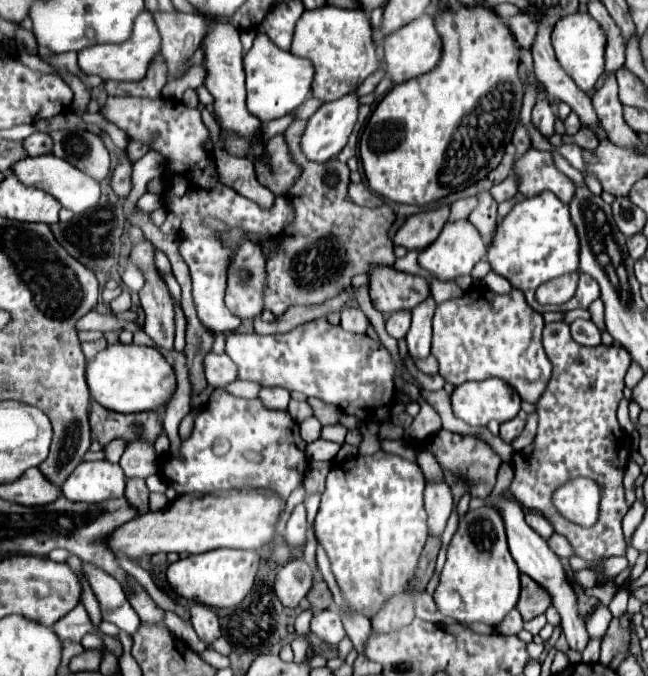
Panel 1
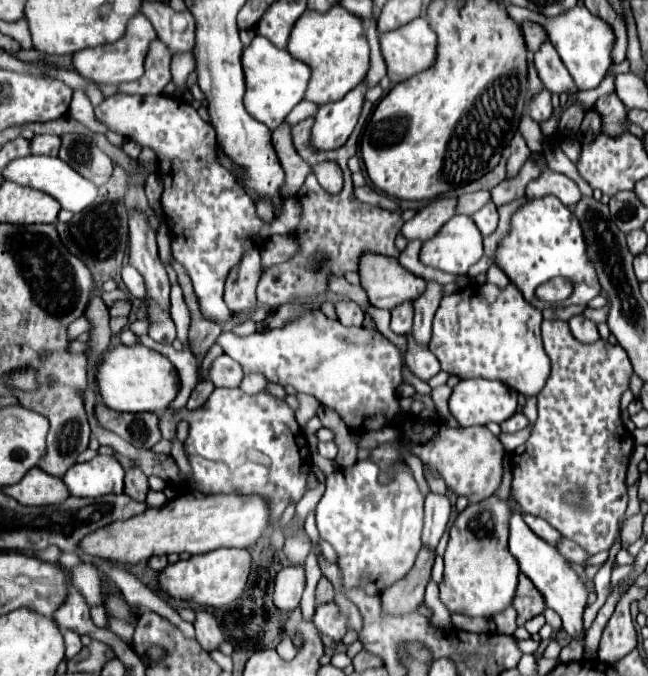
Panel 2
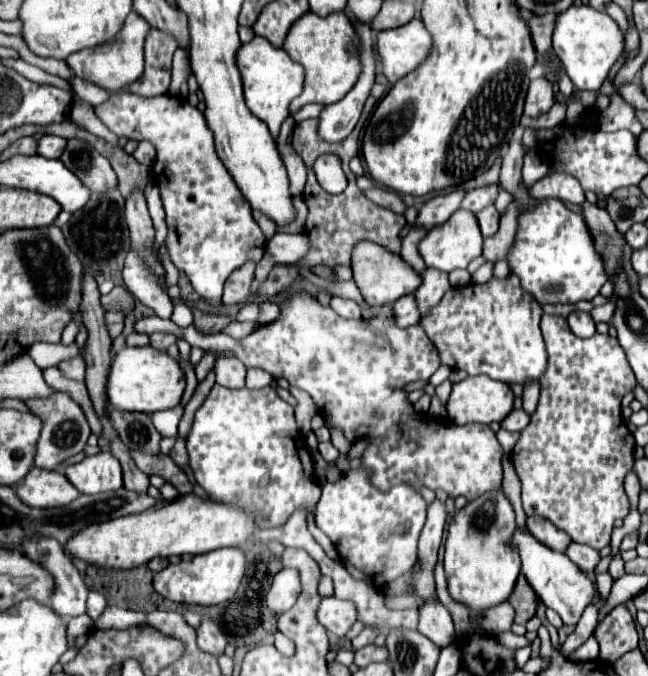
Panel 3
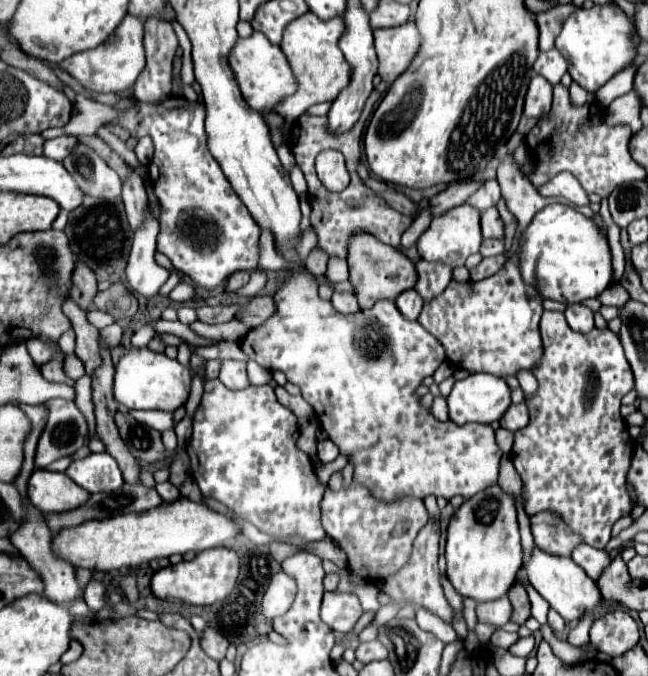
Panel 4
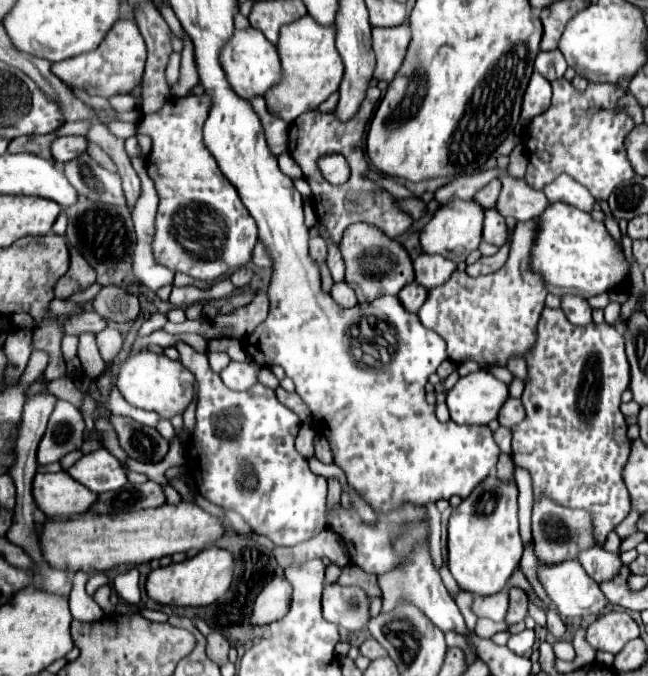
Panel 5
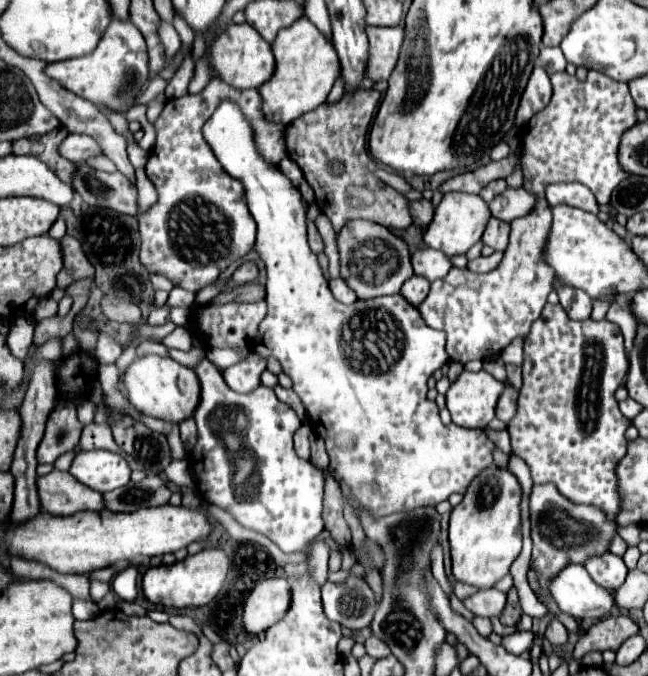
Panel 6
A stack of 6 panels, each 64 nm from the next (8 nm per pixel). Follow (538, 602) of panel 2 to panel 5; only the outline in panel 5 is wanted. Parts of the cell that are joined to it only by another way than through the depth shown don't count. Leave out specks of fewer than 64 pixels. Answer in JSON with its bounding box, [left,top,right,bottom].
[506,588,528,624]

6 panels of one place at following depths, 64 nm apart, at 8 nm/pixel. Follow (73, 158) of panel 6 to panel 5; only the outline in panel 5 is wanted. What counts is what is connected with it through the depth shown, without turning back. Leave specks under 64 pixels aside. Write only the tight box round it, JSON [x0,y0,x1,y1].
[50,136,88,164]

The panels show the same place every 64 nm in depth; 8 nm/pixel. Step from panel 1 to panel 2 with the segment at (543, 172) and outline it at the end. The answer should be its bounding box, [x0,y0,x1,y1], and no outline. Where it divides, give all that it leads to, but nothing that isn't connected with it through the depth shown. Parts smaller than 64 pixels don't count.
[526,166,580,206]

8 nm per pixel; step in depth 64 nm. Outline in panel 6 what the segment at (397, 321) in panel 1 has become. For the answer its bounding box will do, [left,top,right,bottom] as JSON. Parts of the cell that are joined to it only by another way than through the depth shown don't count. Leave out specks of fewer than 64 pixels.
[400,276,430,306]

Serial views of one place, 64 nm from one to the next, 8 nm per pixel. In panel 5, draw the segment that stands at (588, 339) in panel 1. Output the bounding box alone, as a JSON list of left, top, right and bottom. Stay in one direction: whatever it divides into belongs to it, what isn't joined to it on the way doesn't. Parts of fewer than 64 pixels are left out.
[562,296,592,326]

